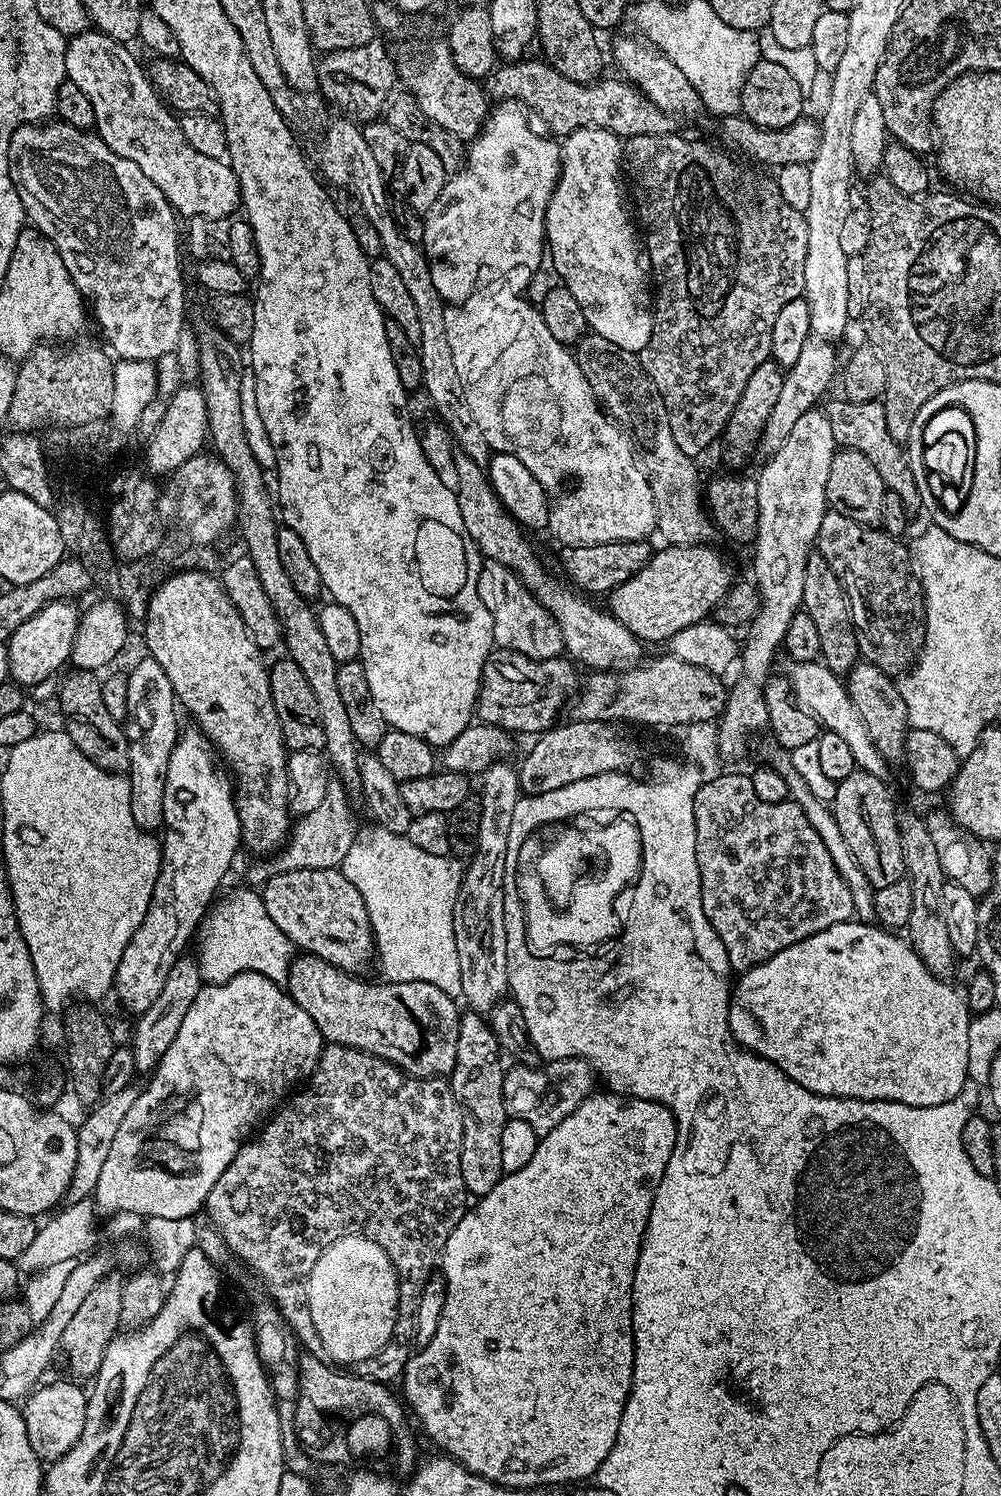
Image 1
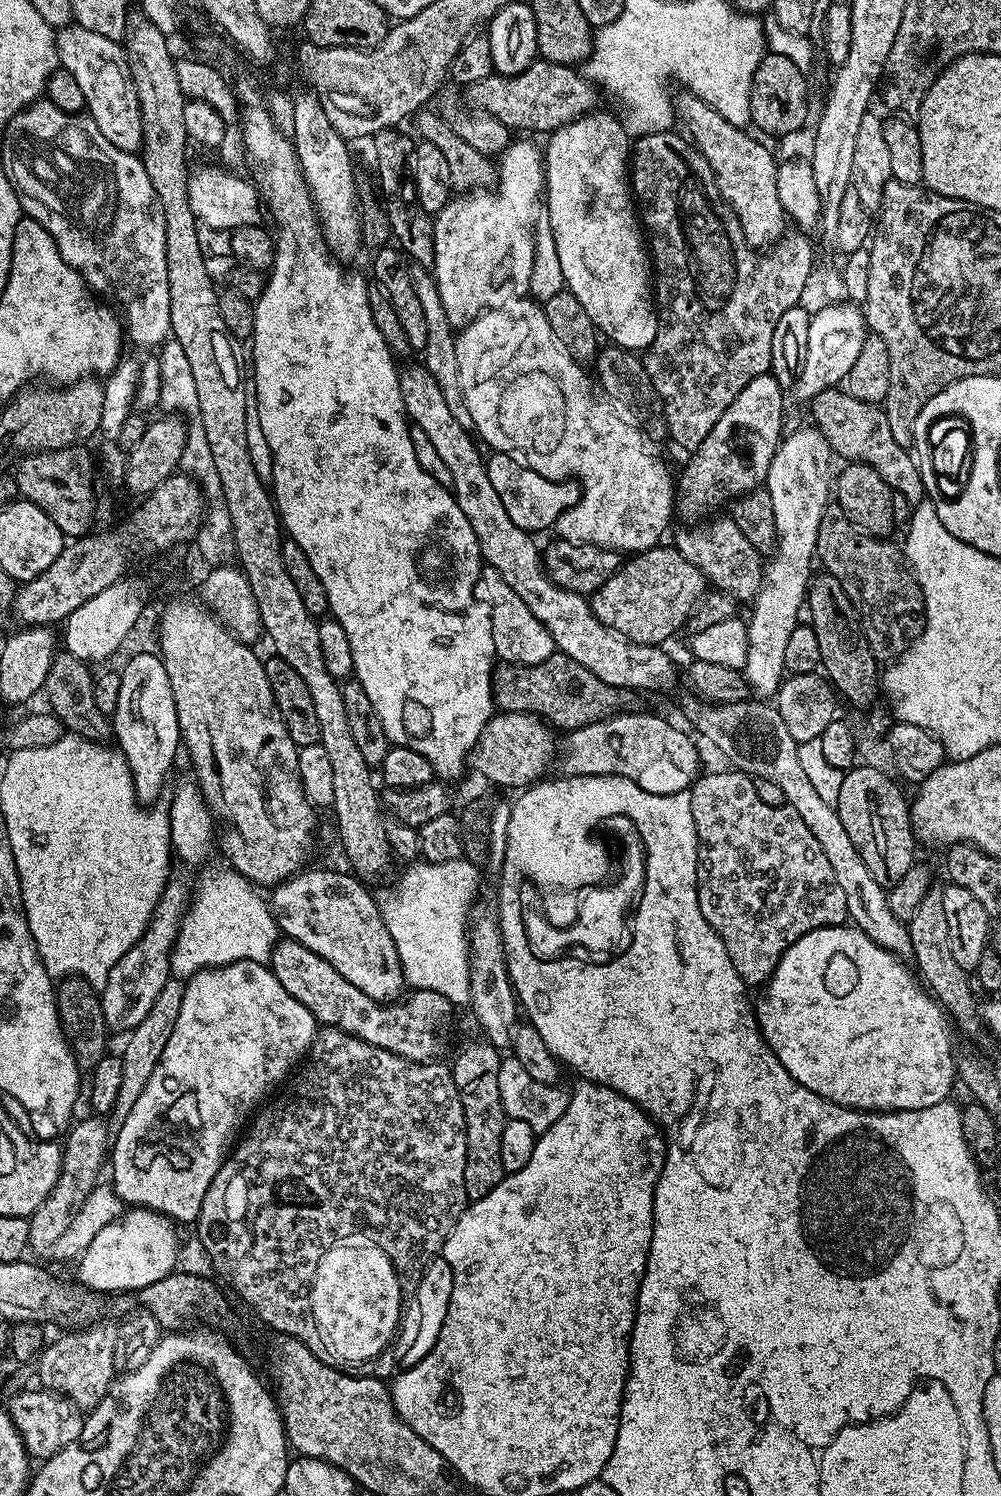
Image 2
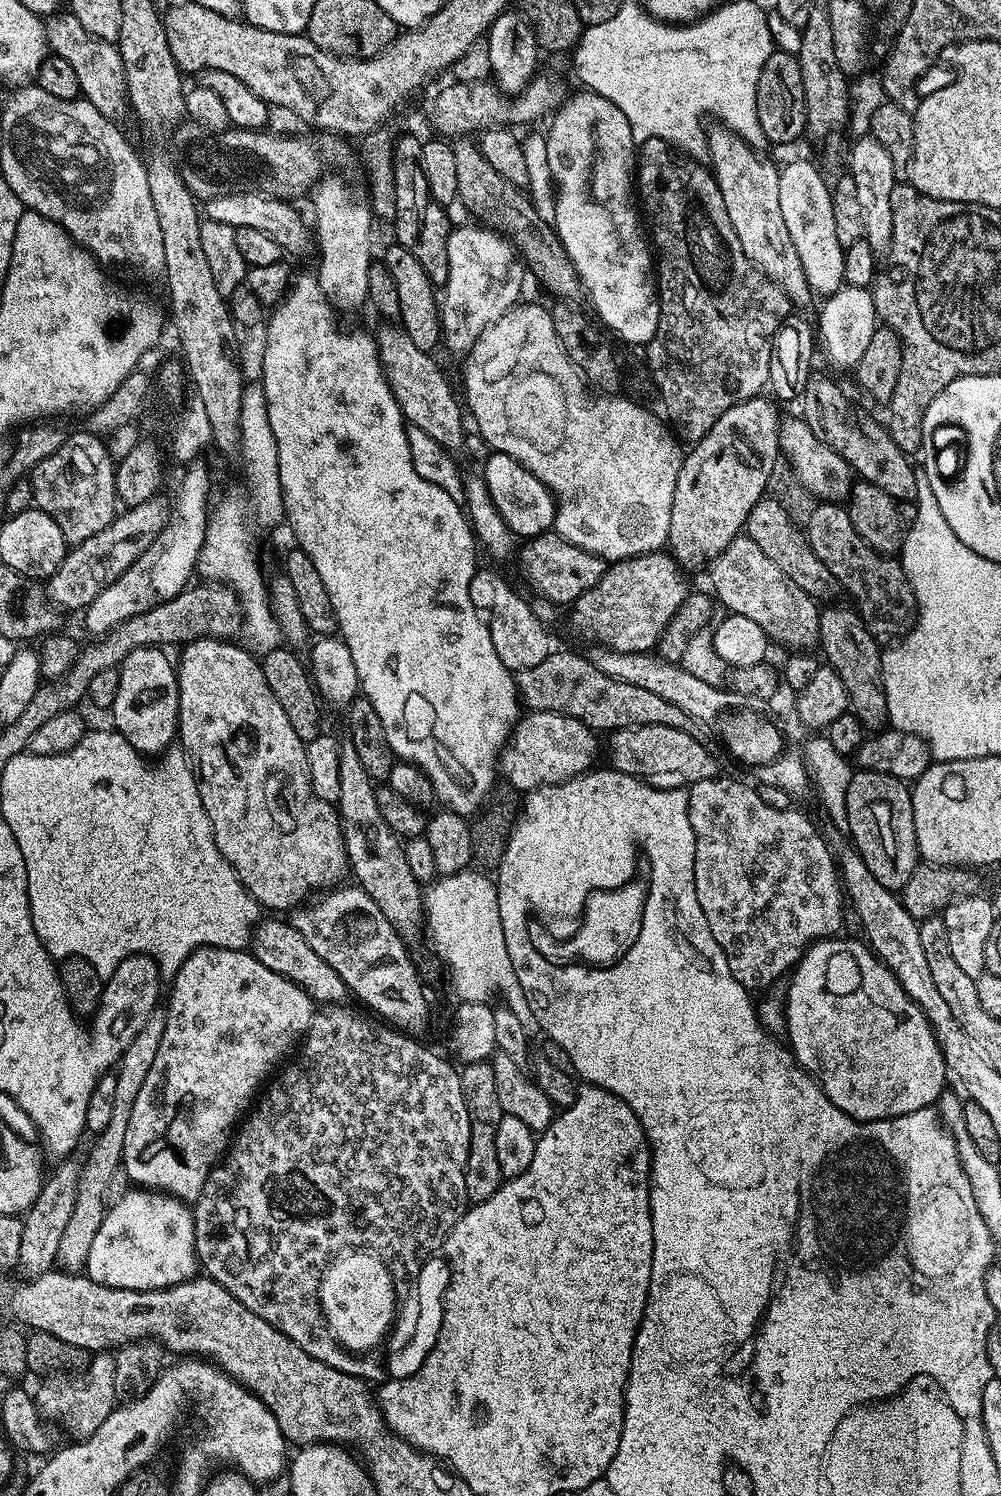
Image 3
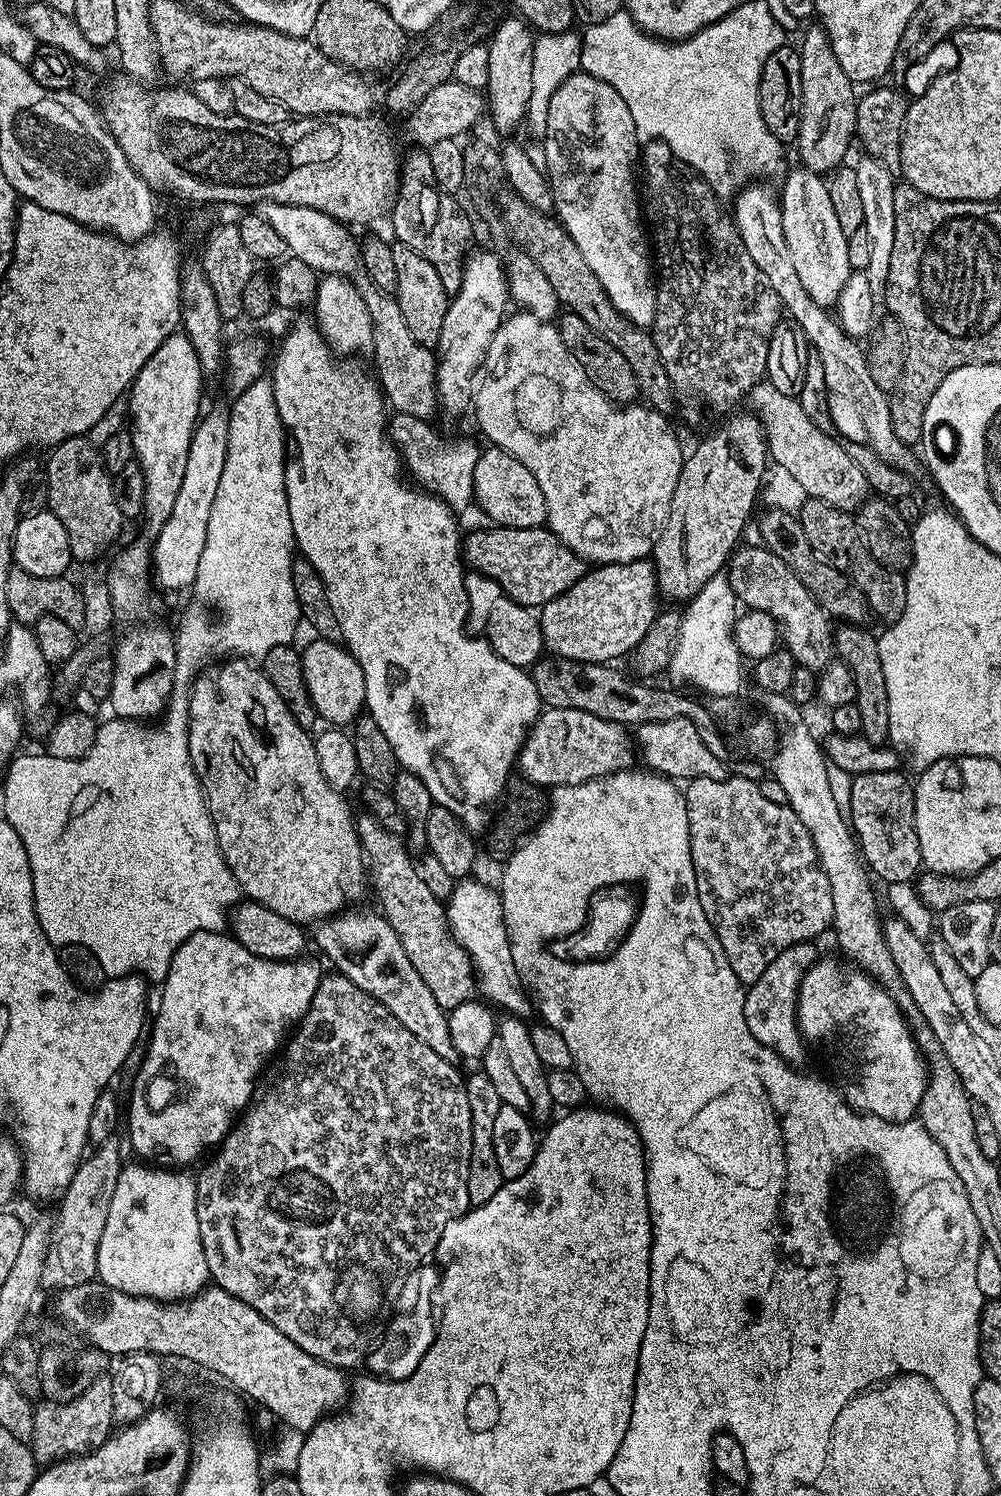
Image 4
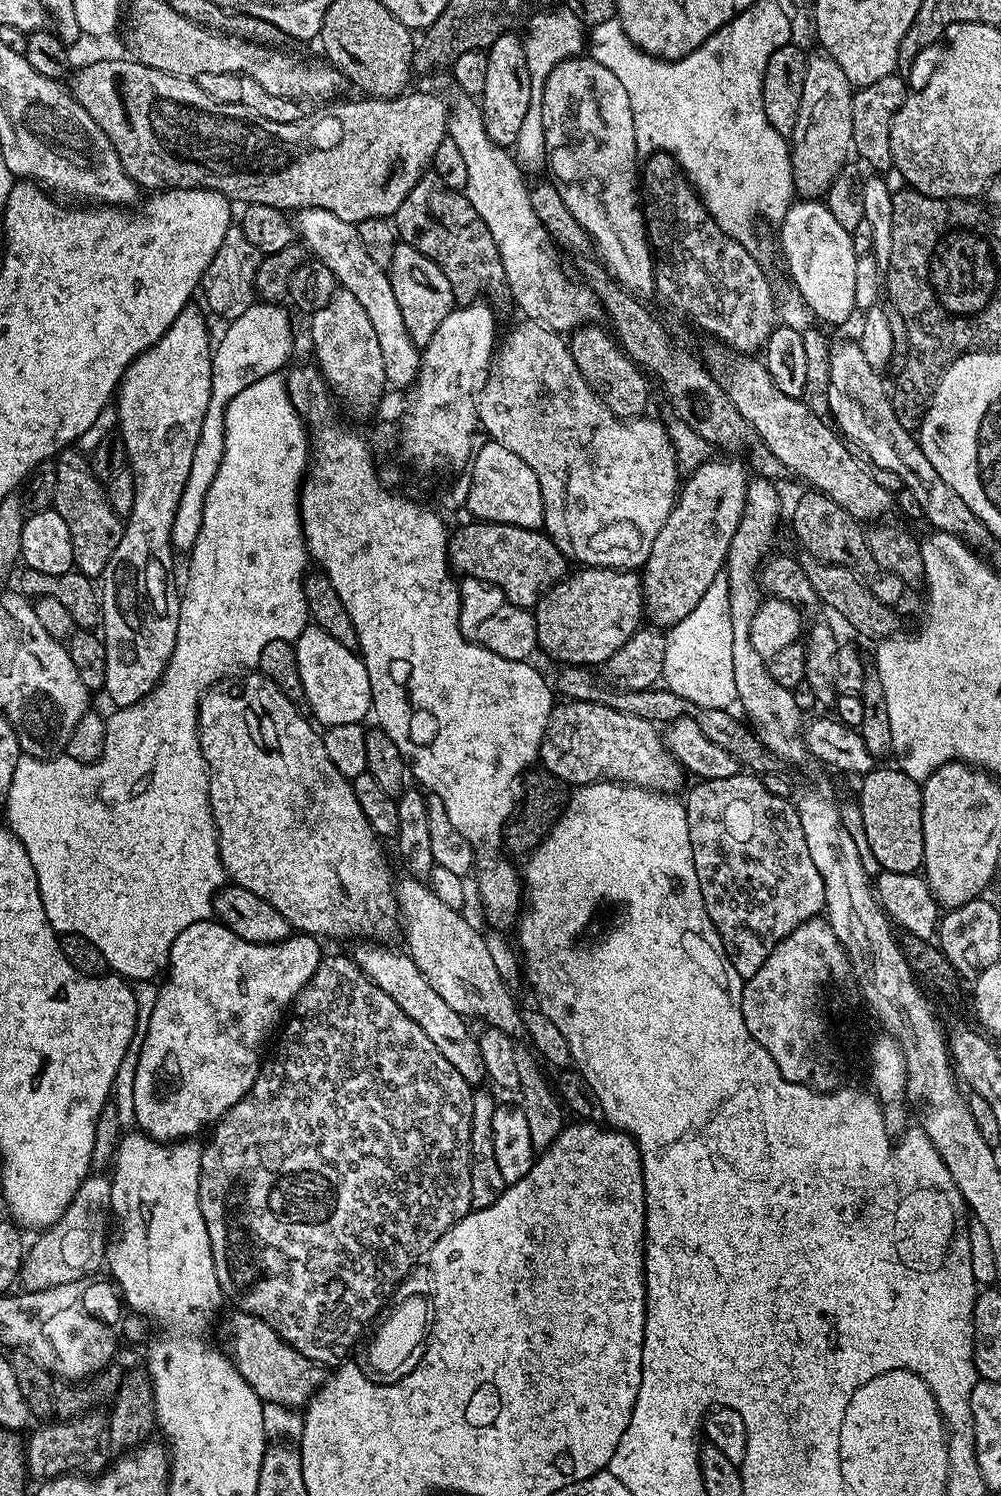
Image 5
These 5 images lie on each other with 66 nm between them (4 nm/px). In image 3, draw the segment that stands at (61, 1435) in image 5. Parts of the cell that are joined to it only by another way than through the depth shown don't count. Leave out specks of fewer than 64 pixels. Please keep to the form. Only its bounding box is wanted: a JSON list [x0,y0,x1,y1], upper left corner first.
[34,1354,118,1440]

